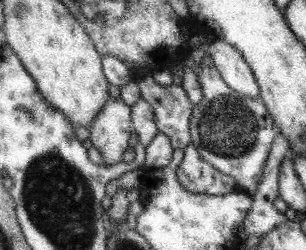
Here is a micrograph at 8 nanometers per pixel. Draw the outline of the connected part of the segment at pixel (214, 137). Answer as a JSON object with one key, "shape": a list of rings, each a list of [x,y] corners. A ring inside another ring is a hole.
{"shape":[[[202,66],[198,71],[198,79],[203,98],[198,104],[194,104],[192,109],[191,143],[204,161],[225,175],[231,175],[240,191],[253,196],[261,181],[263,168],[279,128],[263,101],[233,92],[233,89],[224,83],[217,68]]]}

